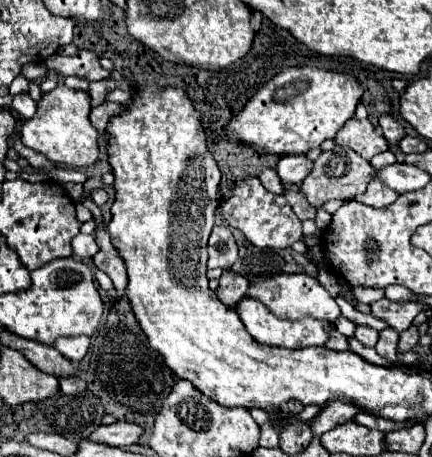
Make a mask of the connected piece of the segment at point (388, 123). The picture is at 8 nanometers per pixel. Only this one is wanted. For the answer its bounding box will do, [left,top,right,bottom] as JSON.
[380,115,406,145]

